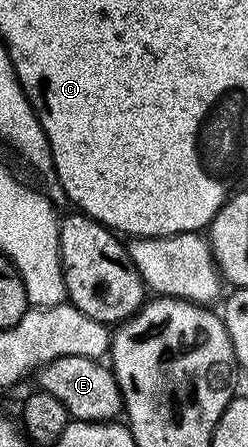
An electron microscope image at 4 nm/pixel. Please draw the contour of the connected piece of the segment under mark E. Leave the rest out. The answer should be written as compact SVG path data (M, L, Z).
M62 357L42 370L41 389L52 393L77 421L109 421L124 408L119 381L102 360L93 357Z

